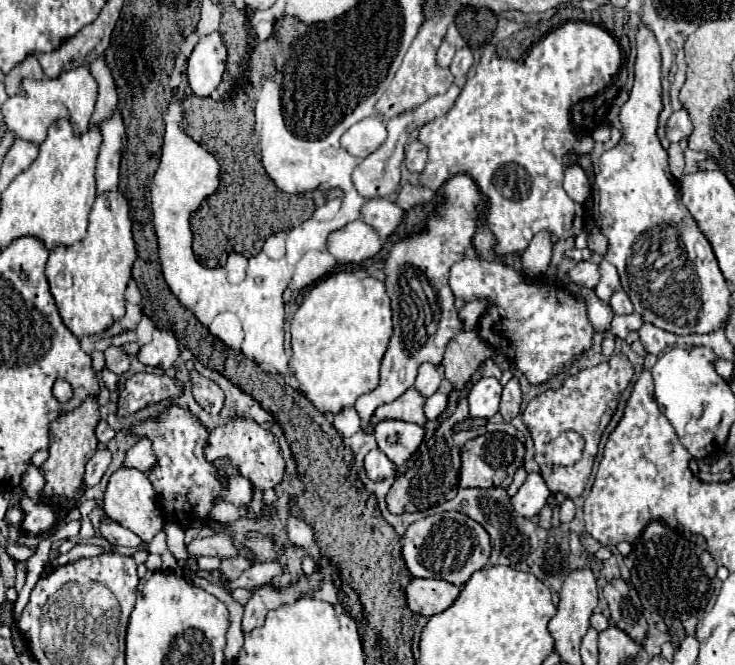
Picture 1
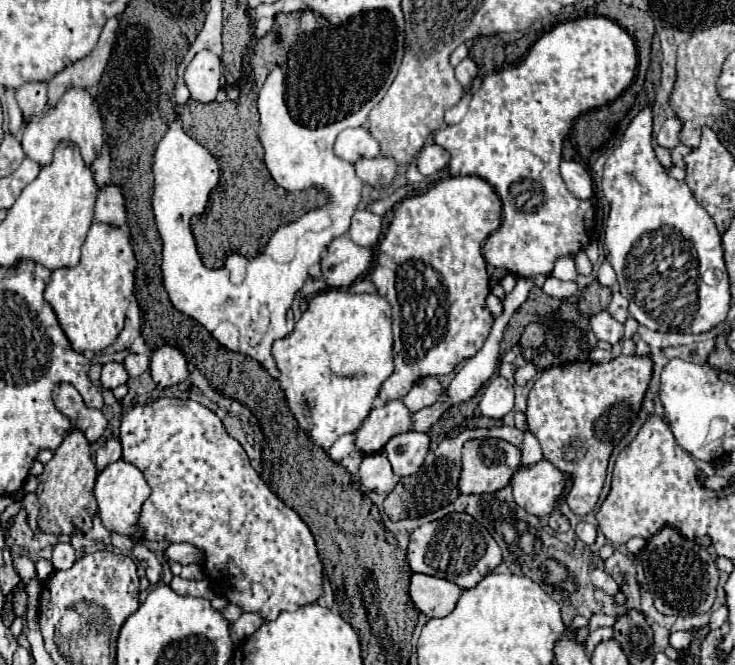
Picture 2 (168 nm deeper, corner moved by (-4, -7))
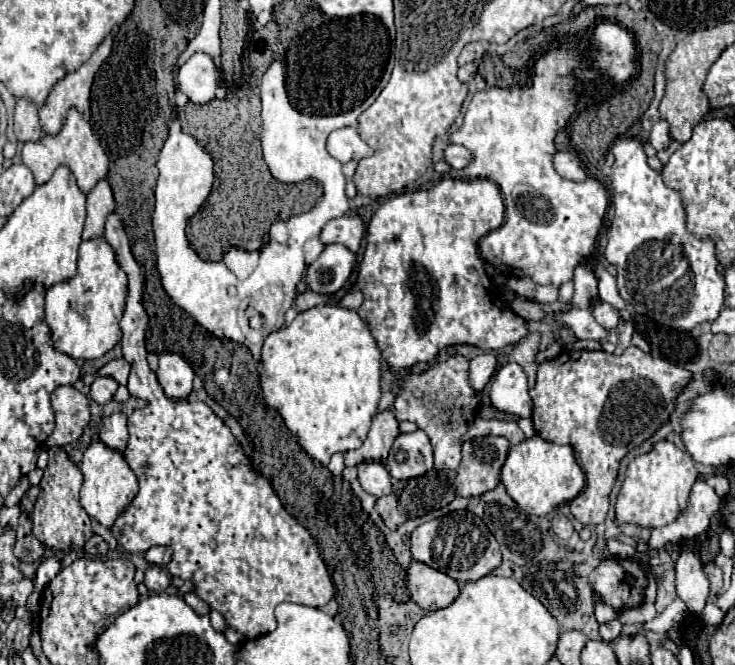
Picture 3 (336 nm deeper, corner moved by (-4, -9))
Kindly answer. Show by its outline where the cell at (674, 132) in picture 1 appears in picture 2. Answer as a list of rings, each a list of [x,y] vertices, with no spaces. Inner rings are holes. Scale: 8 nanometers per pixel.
[[[677,116],[669,118],[669,120],[663,124],[661,132],[657,134],[657,144],[663,146],[663,148],[675,148],[675,146],[681,142],[681,140],[679,140],[681,128],[683,128],[683,122],[681,122]]]

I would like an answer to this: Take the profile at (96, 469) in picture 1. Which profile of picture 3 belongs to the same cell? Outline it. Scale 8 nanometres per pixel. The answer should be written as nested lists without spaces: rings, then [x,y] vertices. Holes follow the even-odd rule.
[[[119,412],[119,414],[111,414],[109,418],[105,418],[103,428],[99,432],[99,438],[105,444],[109,444],[111,448],[117,448],[119,452],[123,452],[127,446],[127,440],[129,440],[127,416],[123,412]]]

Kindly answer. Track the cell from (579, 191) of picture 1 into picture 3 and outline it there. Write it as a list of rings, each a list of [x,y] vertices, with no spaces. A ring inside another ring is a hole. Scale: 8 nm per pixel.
[[[555,152],[553,168],[567,180],[581,182],[581,180],[587,178],[587,174],[585,174],[585,170],[581,166],[581,160],[573,152]]]

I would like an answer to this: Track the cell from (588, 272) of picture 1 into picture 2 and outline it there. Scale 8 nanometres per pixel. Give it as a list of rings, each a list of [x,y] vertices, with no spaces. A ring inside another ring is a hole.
[[[547,278],[543,284],[543,290],[555,298],[571,298],[579,292],[579,286],[577,286],[577,282],[561,282],[555,278]]]

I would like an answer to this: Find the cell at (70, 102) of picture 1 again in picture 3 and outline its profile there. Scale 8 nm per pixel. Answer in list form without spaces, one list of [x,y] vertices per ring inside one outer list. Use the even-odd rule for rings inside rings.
[[[75,108],[69,110],[67,120],[57,136],[43,136],[39,142],[27,142],[23,146],[21,156],[23,156],[23,164],[33,172],[37,186],[45,184],[53,176],[53,172],[63,164],[63,166],[71,168],[71,172],[75,174],[77,186],[81,188],[81,192],[89,194],[89,190],[93,190],[97,182],[105,180],[107,172],[109,172],[107,154],[103,152],[99,140],[95,138],[91,124]]]

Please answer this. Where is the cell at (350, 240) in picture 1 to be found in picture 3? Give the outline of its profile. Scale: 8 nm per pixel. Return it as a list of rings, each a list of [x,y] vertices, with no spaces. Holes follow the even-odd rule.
[[[341,244],[325,246],[321,256],[307,268],[305,282],[311,292],[329,296],[335,294],[351,276],[355,268],[355,254]]]

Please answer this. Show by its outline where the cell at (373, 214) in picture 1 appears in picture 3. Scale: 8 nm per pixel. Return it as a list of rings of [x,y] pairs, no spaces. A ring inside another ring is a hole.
[[[357,214],[341,216],[331,222],[327,222],[319,234],[319,240],[323,244],[343,244],[351,252],[357,252],[361,246],[365,226]]]

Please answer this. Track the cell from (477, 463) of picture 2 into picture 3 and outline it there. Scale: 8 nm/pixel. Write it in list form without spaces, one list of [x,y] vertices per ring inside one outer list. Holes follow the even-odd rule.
[[[485,436],[463,442],[461,464],[457,468],[457,496],[468,498],[489,492],[499,484],[501,464],[511,442],[501,436]]]

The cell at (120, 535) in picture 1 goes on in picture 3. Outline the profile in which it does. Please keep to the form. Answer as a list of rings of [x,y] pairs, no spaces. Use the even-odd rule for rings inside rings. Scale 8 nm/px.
[[[149,566],[145,572],[145,586],[151,592],[165,592],[171,586],[171,578],[163,568],[153,568]]]

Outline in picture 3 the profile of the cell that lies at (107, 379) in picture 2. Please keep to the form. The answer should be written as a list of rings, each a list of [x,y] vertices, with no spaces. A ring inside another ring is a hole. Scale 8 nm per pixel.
[[[97,376],[95,382],[93,382],[93,386],[91,386],[91,398],[93,398],[93,402],[97,402],[97,404],[107,404],[107,402],[113,398],[117,386],[119,386],[119,384],[117,384],[113,378]]]

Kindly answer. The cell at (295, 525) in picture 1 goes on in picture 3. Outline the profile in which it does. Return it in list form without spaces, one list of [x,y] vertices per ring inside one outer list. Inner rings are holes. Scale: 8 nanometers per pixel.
[[[111,214],[105,224],[105,240],[115,250],[117,262],[129,280],[127,306],[121,318],[121,350],[123,358],[131,364],[127,388],[131,396],[145,398],[149,404],[129,416],[129,444],[123,456],[139,480],[139,492],[109,528],[113,538],[127,552],[145,552],[157,544],[169,546],[173,556],[167,564],[167,572],[171,576],[191,580],[193,594],[203,598],[213,610],[221,612],[227,626],[241,632],[245,638],[257,638],[273,632],[277,626],[275,608],[281,602],[323,608],[333,598],[333,582],[323,560],[319,558],[319,548],[311,534],[291,514],[287,514],[265,476],[253,470],[249,458],[223,420],[203,402],[167,398],[157,382],[157,376],[149,370],[145,360],[145,332],[149,328],[149,316],[143,308],[141,268],[131,254],[129,238],[117,214]]]

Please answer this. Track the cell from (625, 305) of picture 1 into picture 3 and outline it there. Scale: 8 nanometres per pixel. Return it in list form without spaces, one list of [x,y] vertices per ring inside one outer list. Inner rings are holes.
[[[599,302],[599,304],[595,304],[593,308],[591,308],[591,312],[593,312],[593,316],[595,316],[595,320],[603,326],[603,328],[615,328],[617,326],[617,322],[619,322],[619,312],[611,306],[611,304],[607,304],[607,302]]]

